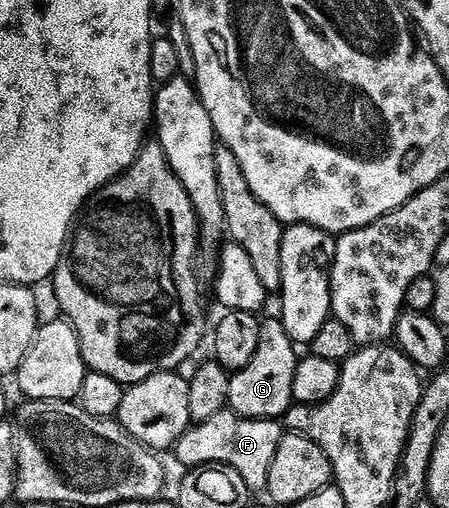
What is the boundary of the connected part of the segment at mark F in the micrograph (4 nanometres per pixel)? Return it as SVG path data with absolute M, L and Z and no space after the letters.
M224 409L203 423L188 427L185 434L176 441L173 455L176 455L187 469L208 465L230 467L243 478L248 492L262 492L266 488L270 466L273 465L274 454L277 453L284 434L285 427L282 422L274 419L245 419L230 409Z

